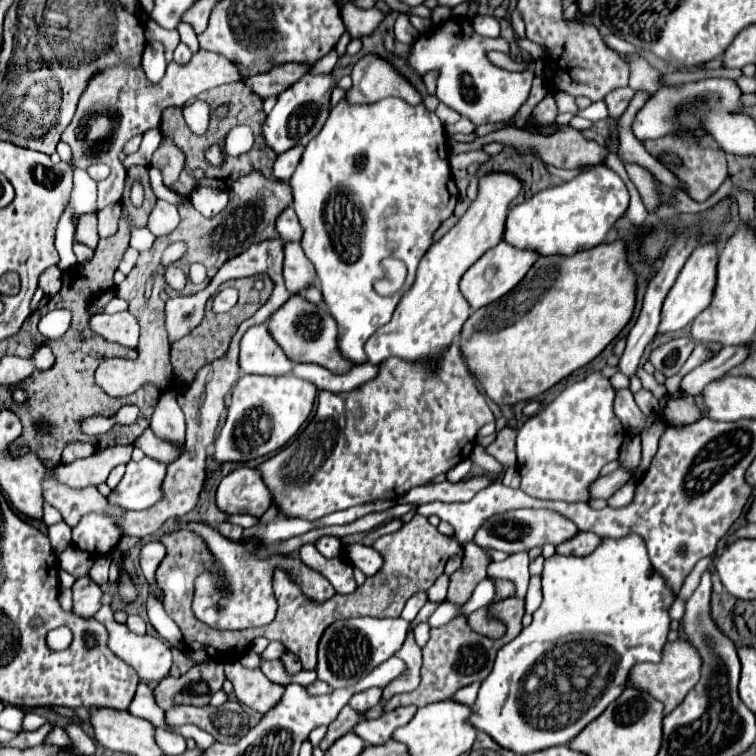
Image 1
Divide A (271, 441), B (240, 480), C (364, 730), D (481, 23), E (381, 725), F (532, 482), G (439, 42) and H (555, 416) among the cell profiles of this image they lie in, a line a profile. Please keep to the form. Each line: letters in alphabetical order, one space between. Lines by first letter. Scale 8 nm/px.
A
B
C E
D
F H
G

